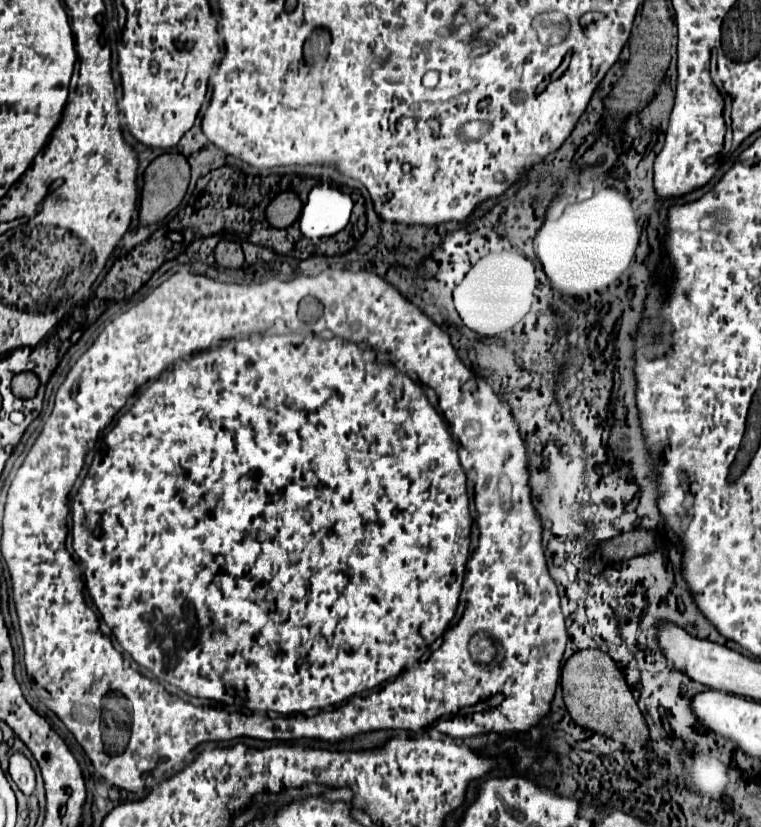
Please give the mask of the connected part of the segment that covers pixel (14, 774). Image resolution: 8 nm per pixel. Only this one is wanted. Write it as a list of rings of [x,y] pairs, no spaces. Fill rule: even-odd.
[[[13,754],[9,758],[9,776],[25,796],[33,794],[33,790],[35,790],[35,772],[33,772],[31,762],[23,754]]]

